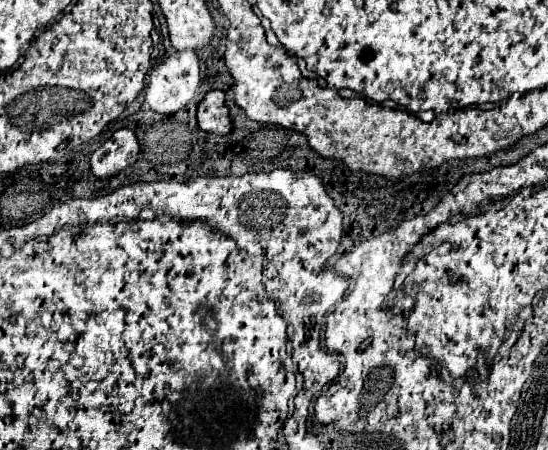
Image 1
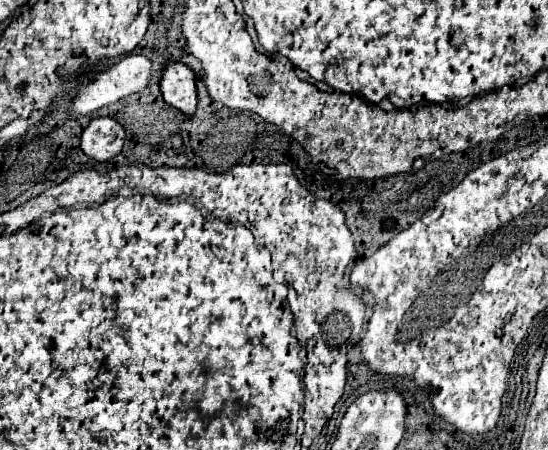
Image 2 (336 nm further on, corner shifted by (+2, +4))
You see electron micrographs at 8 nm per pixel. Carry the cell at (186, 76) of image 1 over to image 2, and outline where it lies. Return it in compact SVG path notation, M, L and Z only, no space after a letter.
M132 54L132 56L126 56L122 60L116 60L116 62L110 62L102 72L98 72L94 76L94 80L90 84L86 84L84 88L80 88L80 92L74 96L74 102L72 102L72 114L74 116L80 116L80 114L90 114L102 106L108 106L108 104L114 104L134 92L142 92L144 88L148 88L150 84L150 78L152 78L152 60L144 54Z

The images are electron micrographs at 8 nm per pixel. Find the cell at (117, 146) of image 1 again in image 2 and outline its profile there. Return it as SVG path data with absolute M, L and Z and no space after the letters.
M94 118L82 132L80 148L86 156L106 162L122 152L126 130L114 118Z

